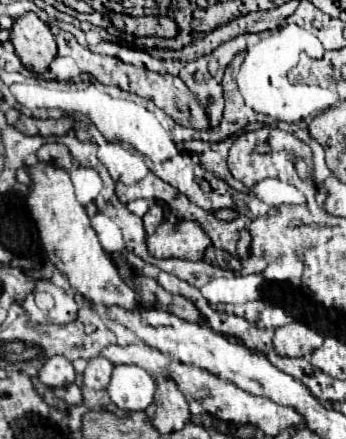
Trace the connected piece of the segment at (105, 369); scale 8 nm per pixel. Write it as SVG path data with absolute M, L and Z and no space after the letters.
M103 356L91 358L85 372L83 372L85 386L93 388L93 390L107 388L109 380L111 380L111 372L113 372L113 364L107 358L103 358Z

